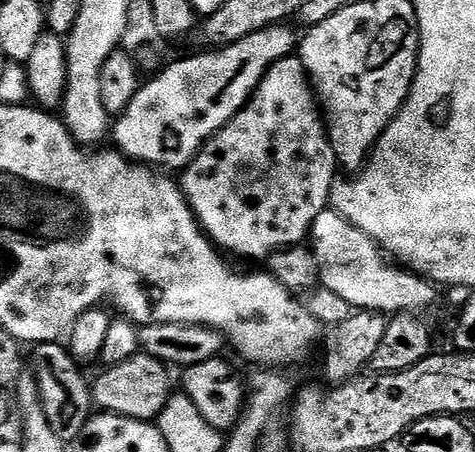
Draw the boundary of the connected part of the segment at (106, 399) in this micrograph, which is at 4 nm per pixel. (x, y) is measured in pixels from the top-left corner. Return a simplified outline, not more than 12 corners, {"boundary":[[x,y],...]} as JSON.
{"boundary":[[138,352],[91,385],[98,410],[156,422],[170,370]]}

